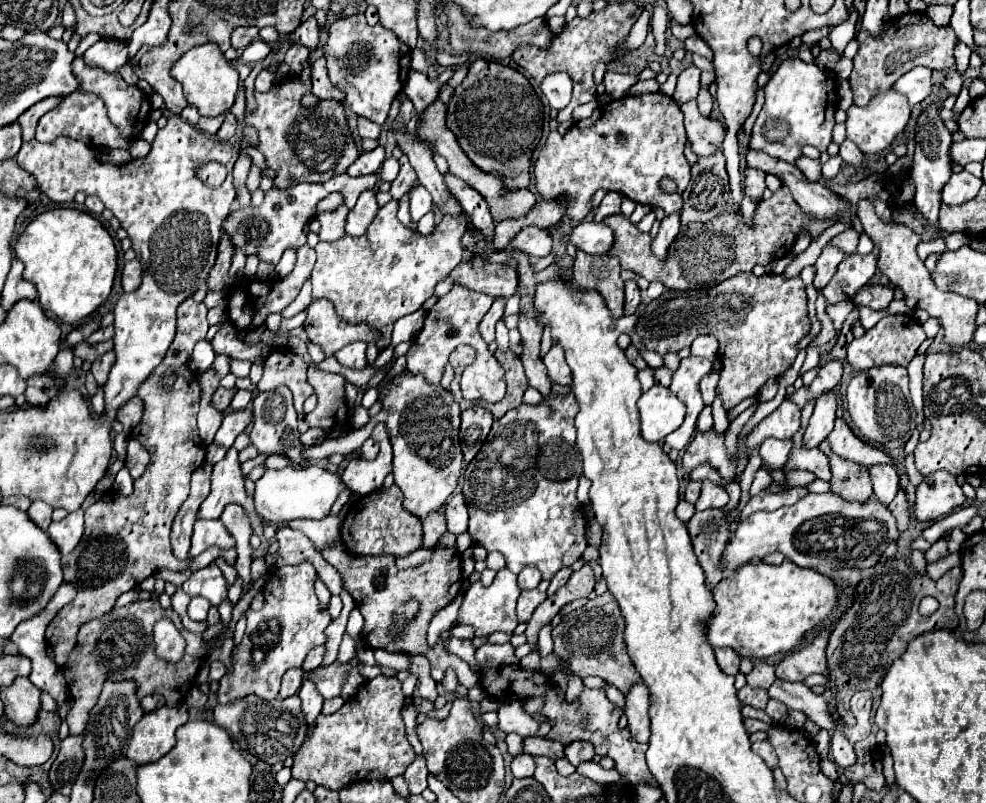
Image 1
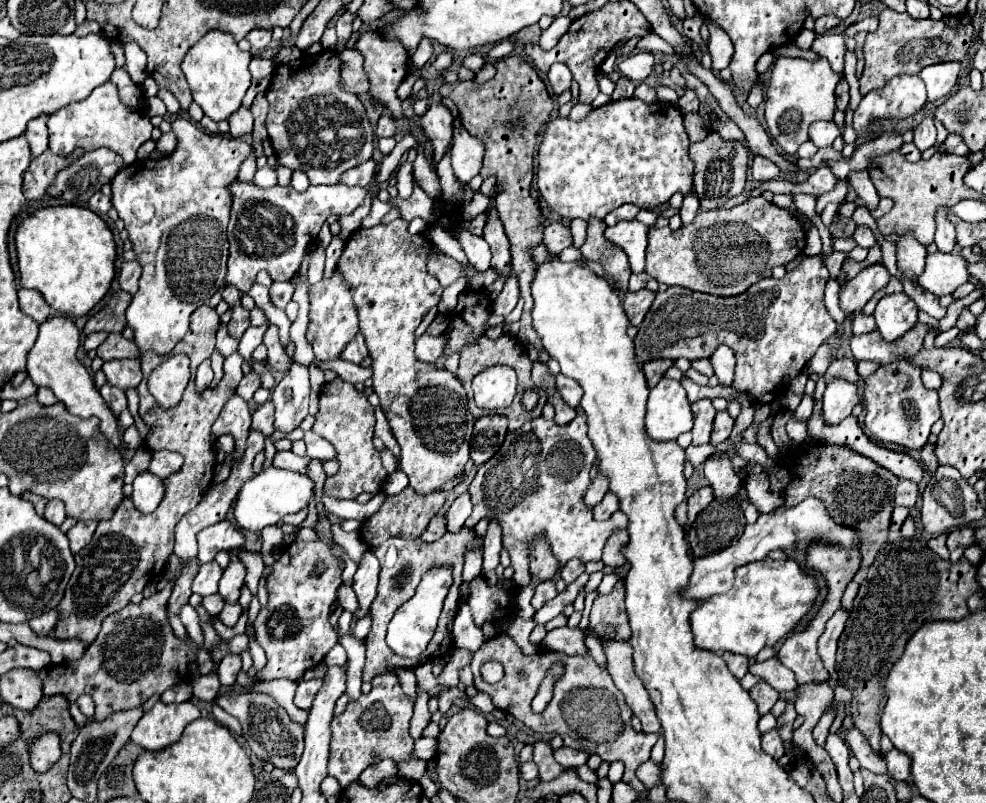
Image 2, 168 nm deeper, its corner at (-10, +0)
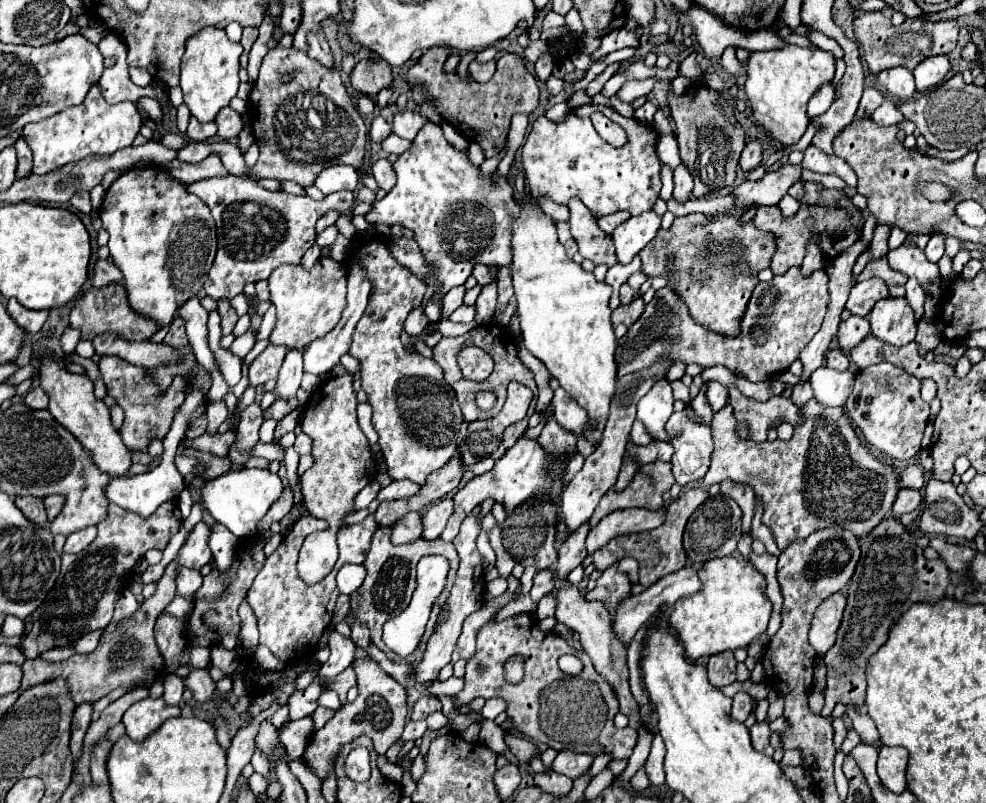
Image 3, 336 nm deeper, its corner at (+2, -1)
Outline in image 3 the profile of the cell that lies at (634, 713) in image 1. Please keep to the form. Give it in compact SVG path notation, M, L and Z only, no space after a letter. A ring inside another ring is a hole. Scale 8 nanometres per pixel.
M568 585L562 589L556 589L556 619L564 625L568 625L570 629L574 629L580 635L580 643L582 649L590 655L594 669L608 681L608 685L612 685L618 701L620 701L620 713L624 713L630 719L630 727L632 729L640 729L642 721L640 721L640 713L638 713L638 703L634 701L632 693L630 693L630 683L628 683L628 663L626 663L626 645L620 643L620 639L616 637L614 629L612 629L612 617L608 613L608 609L604 605L600 605L598 601L586 601L584 595L578 591L578 587Z

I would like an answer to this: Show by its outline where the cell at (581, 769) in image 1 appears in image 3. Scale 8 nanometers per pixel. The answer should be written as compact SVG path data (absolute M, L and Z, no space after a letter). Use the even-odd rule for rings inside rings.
M656 733L654 741L652 741L650 757L644 763L644 771L646 771L652 785L662 785L664 783L664 755L666 755L666 749L664 749L662 737Z

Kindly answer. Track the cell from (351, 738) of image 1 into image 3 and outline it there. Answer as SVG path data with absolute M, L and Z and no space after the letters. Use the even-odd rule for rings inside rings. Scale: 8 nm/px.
M354 659L352 663L356 677L358 677L358 691L360 695L352 701L346 703L344 707L340 707L334 717L318 731L314 731L306 751L304 751L304 759L308 763L308 767L312 769L312 773L318 779L326 779L330 775L330 771L334 769L338 751L354 741L360 735L366 735L374 741L374 749L378 755L386 755L386 751L390 749L390 745L394 741L398 741L402 737L404 725L406 725L406 691L400 683L396 683L390 675L386 675L376 661L370 659Z

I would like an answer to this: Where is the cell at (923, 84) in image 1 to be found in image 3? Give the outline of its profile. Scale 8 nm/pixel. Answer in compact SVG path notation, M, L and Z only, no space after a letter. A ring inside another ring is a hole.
M938 55L938 57L928 57L924 59L916 69L914 69L914 79L916 91L918 93L928 93L944 83L946 73L950 71L948 55Z

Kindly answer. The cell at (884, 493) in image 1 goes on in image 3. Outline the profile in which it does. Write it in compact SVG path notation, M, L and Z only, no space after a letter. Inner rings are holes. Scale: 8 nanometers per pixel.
M902 487L902 489L900 489L900 493L896 495L894 505L892 505L892 515L898 519L900 515L914 511L914 509L920 505L920 501L922 501L920 491L914 491L914 489L904 489L904 487Z

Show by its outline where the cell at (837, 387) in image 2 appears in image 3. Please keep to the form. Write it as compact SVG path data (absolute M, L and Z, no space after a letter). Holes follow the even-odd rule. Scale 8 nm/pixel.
M818 367L810 375L810 385L814 389L816 401L824 407L842 407L852 393L854 385L854 371L836 371L830 367Z

